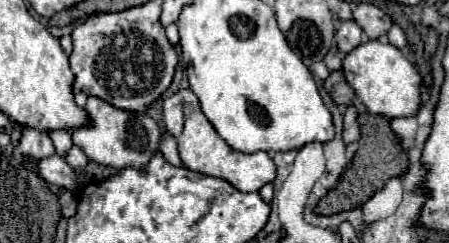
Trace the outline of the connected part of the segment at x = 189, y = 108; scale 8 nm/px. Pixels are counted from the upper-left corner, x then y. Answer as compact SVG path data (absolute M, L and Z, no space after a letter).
M178 90L170 98L164 100L164 130L176 138L180 158L186 168L206 174L206 176L216 176L226 182L230 182L234 188L240 192L256 192L264 184L272 182L276 178L276 166L272 158L266 152L254 152L254 154L240 154L234 152L212 128L208 118L204 116L198 98L194 96L192 90Z

